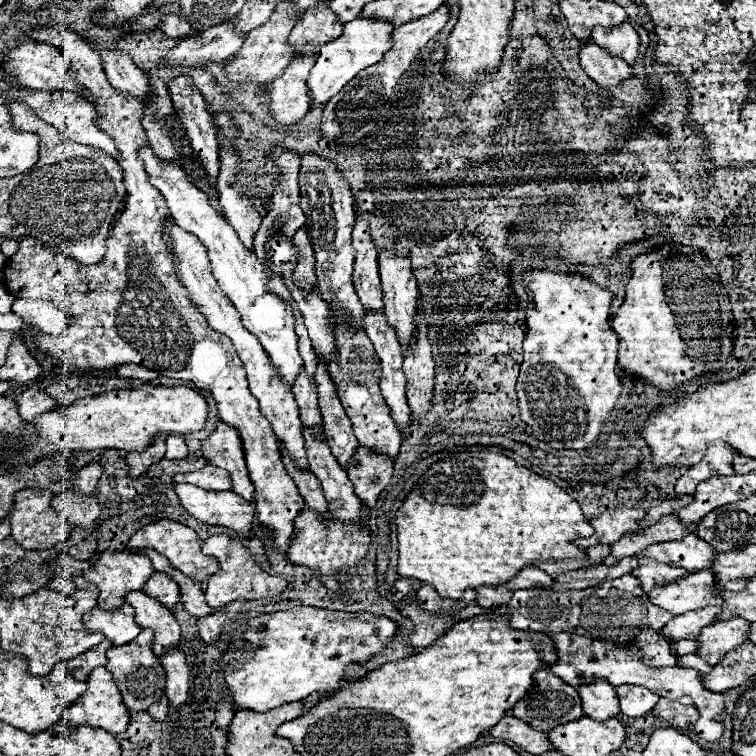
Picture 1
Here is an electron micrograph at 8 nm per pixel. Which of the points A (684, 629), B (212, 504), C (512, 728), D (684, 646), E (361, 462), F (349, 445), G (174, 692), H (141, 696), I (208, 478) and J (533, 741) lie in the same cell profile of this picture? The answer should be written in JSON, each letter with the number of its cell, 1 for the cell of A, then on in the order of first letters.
{"A":1,"B":2,"C":3,"D":4,"E":5,"F":6,"G":7,"H":8,"I":9,"J":3}

